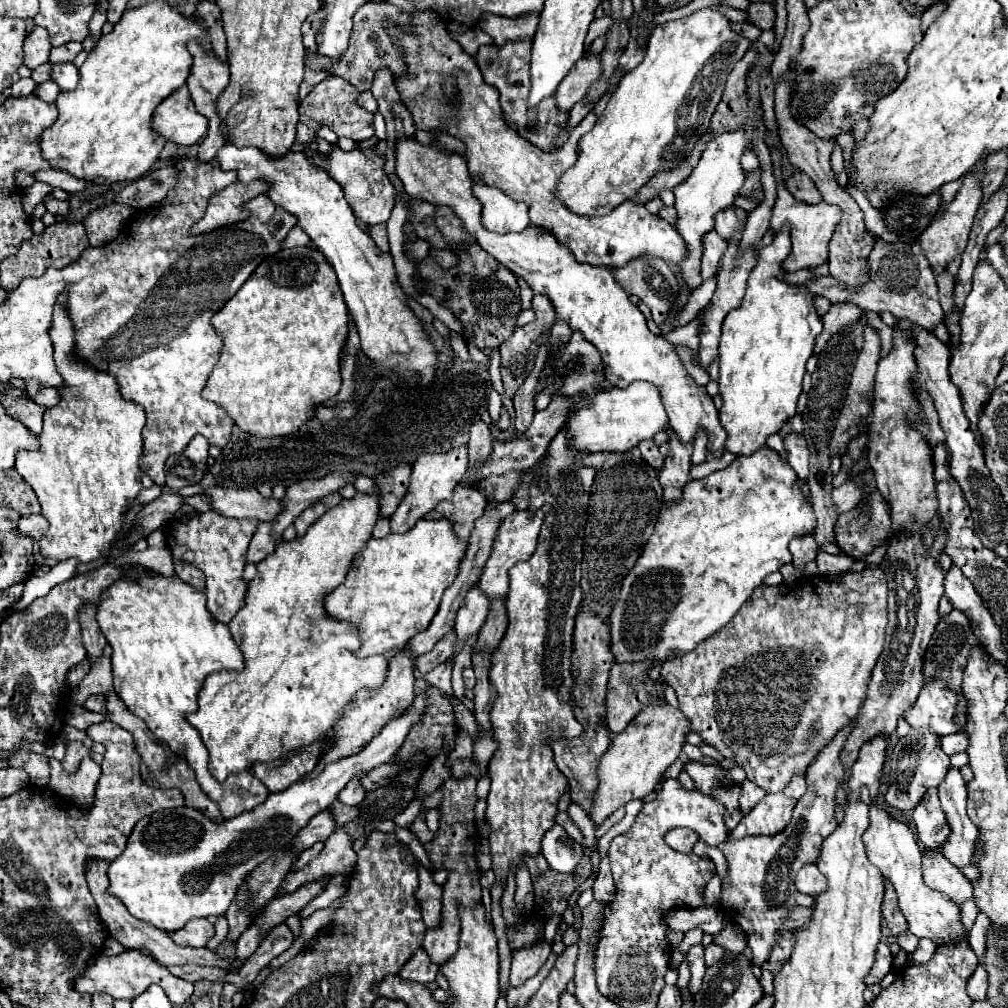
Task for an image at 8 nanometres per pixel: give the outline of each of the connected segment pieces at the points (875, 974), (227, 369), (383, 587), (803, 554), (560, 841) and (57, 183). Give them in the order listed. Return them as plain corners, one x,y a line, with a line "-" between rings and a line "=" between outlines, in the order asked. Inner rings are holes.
885,943
877,945
877,955
875,955
875,963
869,971
869,975
865,977
867,985
875,985
881,983
881,979
891,971
891,963
893,963
893,955
889,951
889,947
=
293,247
293,249
281,249
277,255
273,257
267,257
255,271
253,275
243,283
241,291
229,299
225,303
225,307
221,311
217,311
217,315
211,319
211,325
215,327
217,335
223,339
223,349
219,353
219,361
215,363
209,379
207,379
207,385
203,389
203,397
207,401
213,401
217,403
219,407
223,407
233,419
235,423
243,429
243,431
249,431
257,437
283,437
283,435
289,435
293,431
297,431
305,421
309,421
311,417
315,417
315,407
319,403
325,403
329,401
331,397
335,397
341,389
341,373
339,373
339,353
343,351
343,345
347,341
347,333
349,333
349,311
345,307
345,301
343,301
343,293
339,289
339,283
337,283
337,275
333,271
333,267
329,265
329,261
317,251
317,249
309,249
309,247
=
445,517
439,521
419,519
415,527
407,533
391,533
383,539
369,539
367,547
353,557
345,581
325,597
325,609
329,615
337,619
347,619
361,629
363,645
357,653
359,657
401,649
413,639
413,635
429,627
433,615
439,609
445,589
459,575
459,561
463,559
465,549
467,543
457,537
457,533
453,531
453,521
=
811,535
805,537
805,539
795,539
795,541
791,541
791,543
789,543
789,551
793,553
793,565
795,565
795,569
803,571
809,561
815,561
817,549
819,549
819,547
817,547
817,543
815,543
815,539
813,539
=
553,825
545,833
541,841
541,853
549,867
557,873
571,873
583,859
583,847
575,843
559,825
=
49,169
49,171
39,171
35,175
37,181
45,181
51,187
61,187
69,193
81,193
85,187
89,187
89,181
85,179
77,179
65,171
57,171
57,169

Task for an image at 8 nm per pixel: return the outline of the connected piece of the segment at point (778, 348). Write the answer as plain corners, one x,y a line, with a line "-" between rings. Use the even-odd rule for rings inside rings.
789,225
773,237
773,243
757,251
757,265
749,275
747,293
741,305
727,313
719,343
719,393
723,407
719,421
727,431
725,451
751,455
765,445
771,433
795,415
801,395
805,363
813,355
815,339
823,329
815,311
811,291
805,285
791,285
781,277
787,273
781,263
791,251

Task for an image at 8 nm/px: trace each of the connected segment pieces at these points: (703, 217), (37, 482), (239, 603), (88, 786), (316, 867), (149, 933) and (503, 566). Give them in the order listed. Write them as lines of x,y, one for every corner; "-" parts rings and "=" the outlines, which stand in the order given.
735,129
735,131
723,131
719,133
713,141
707,143
699,163
693,167
691,175
673,189
675,193
675,209
679,215
679,221
675,225
675,229
681,233
683,241
689,247
689,255
687,259
679,265
681,267
681,275
685,279
685,283
689,285
689,289
695,289
701,285
701,275
699,275
699,261
701,261
701,239
707,231
713,229
713,219
717,215
717,211
727,209
733,205
735,197
739,195
739,189
743,187
745,181
745,171
741,167
741,157
745,151
753,149
751,139
747,137
745,129
=
61,295
51,327
51,339
55,347
55,363
57,371
65,379
65,387
59,389
61,403
49,407
43,415
43,431
39,437
41,451
19,451
15,469
17,473
33,487
35,495
41,503
41,513
49,521
49,531
41,539
41,553
43,557
65,561
65,559
79,559
81,563
91,563
99,559
105,551
111,549
113,539
119,535
125,513
131,501
137,499
141,485
141,467
139,461
143,457
143,439
141,431
145,427
145,411
139,403
127,401
121,397
117,381
101,371
93,371
91,367
73,361
73,327
65,313
65,295
=
207,511
207,513
195,513
185,523
173,519
161,527
165,541
169,545
171,557
177,561
189,563
205,573
207,609
213,615
213,619
225,625
229,625
235,613
245,605
245,595
247,595
247,581
243,579
245,551
249,549
249,541
257,525
259,525
257,519
233,519
217,511
=
85,757
77,773
67,773
57,759
50,758
49,764
49,785
59,791
59,795
71,799
77,807
89,809
93,805
97,781
101,777
101,765
97,765
91,757
=
341,825
335,829
335,833
325,841
323,851
309,861
301,871
289,873
281,885
283,893
293,893
305,883
317,881
323,875
347,875
353,871
357,863
357,855
353,849
355,839
349,835
347,827
=
91,859
89,865
87,865
87,883
89,883
89,889
91,889
91,895
99,907
99,915
101,919
107,923
111,935
125,947
125,949
145,949
149,951
157,963
165,965
165,967
171,967
171,965
185,965
185,963
197,963
197,965
209,965
209,967
221,967
221,969
233,969
237,967
237,963
227,963
227,961
221,961
211,949
203,947
203,949
189,949
189,947
181,947
181,945
175,945
173,939
169,937
169,933
149,925
149,923
141,923
137,921
135,917
129,915
129,911
125,909
125,905
107,891
109,887
109,879
107,879
107,867
109,867
109,861
99,861
99,859
=
544,505
529,519
527,511
513,511
509,517
503,519
503,523
497,529
495,541
493,541
493,549
491,549
491,557
487,559
481,579
479,579
479,589
489,597
489,601
495,599
505,599
507,591
509,591
509,577
507,571
513,567
513,563
529,559
529,555
533,555
535,545
537,545
537,537
539,537
539,529
541,529
545,519
545,513
551,507

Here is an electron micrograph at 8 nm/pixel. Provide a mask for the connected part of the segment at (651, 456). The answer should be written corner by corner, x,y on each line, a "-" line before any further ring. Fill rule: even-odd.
653,439
643,441
643,443
639,445
639,451
641,451
641,455
645,457
645,461
647,461
651,467
659,469
659,467
663,465
663,455
659,453
659,447
657,447
657,443
655,443

